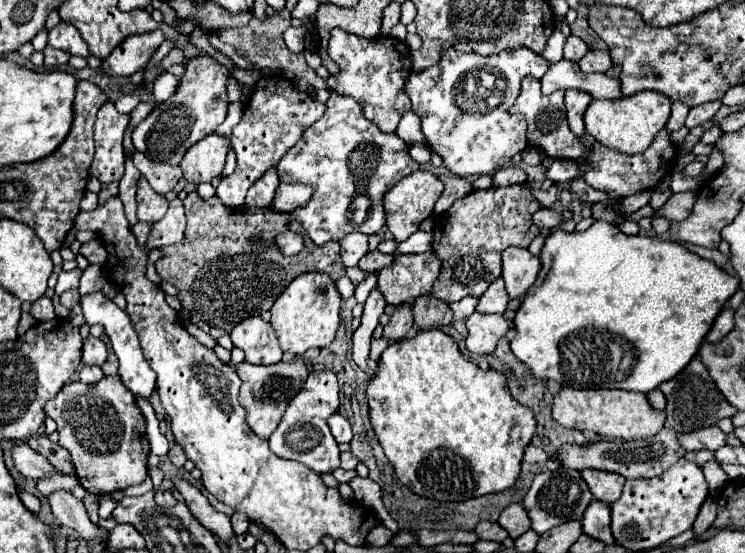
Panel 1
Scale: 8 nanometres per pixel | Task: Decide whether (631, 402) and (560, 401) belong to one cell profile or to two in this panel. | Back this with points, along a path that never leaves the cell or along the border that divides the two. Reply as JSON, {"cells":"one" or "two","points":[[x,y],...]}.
{"cells":"one","points":[[590,419]]}

